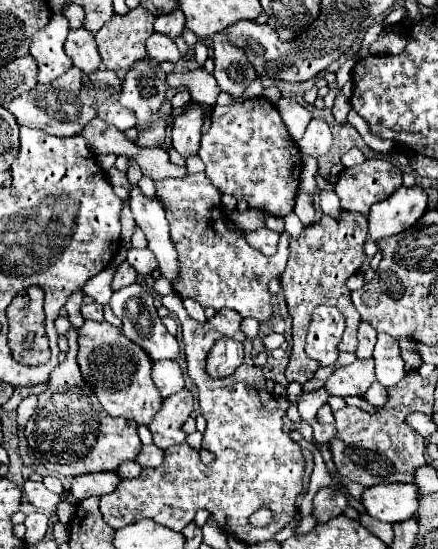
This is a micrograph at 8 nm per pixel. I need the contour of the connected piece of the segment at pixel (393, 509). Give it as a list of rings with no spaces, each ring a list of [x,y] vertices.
[[[376,484],[362,492],[366,514],[390,524],[416,516],[420,506],[418,498],[420,494],[414,484]]]

